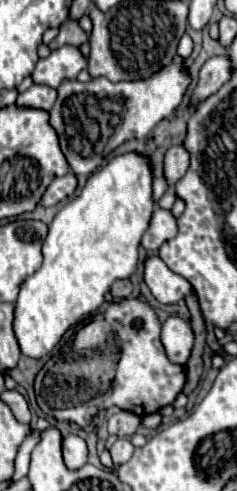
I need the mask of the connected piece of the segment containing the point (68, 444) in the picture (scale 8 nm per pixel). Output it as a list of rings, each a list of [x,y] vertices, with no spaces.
[[[68,435],[62,441],[62,453],[64,453],[64,465],[68,469],[76,471],[76,469],[80,469],[86,463],[88,449],[86,449],[84,439],[80,439],[76,435]]]

